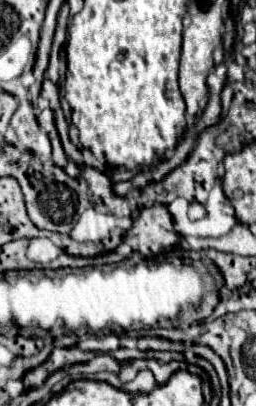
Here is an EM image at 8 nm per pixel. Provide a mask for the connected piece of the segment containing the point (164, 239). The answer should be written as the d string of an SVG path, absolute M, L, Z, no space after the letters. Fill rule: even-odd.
M153 206L139 212L133 220L133 228L127 232L125 242L145 258L159 256L167 250L175 250L179 244L179 232L175 230L173 216L165 206Z

